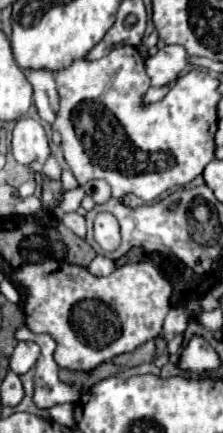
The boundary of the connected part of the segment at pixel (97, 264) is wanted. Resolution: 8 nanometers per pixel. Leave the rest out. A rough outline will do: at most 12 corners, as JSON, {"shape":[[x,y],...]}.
{"shape":[[96,256],[88,270],[94,276],[108,276],[114,260]]}

